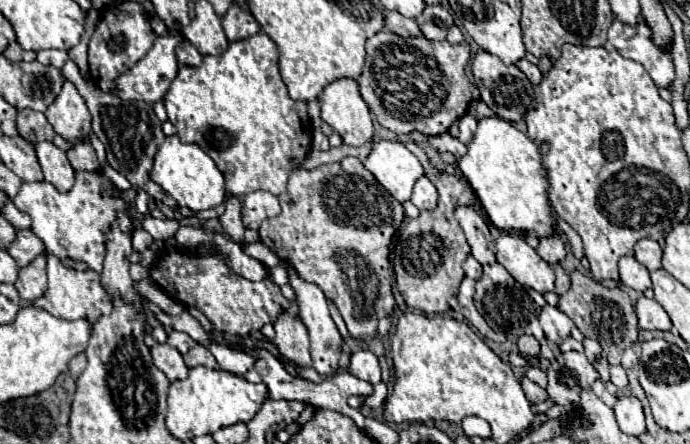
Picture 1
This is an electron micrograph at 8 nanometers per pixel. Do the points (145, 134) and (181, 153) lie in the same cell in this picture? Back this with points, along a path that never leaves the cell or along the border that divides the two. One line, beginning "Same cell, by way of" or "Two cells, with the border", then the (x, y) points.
Two cells, with the border (165, 137), (165, 140), (159, 145), (158, 151), (154, 156), (150, 178), (173, 199)

